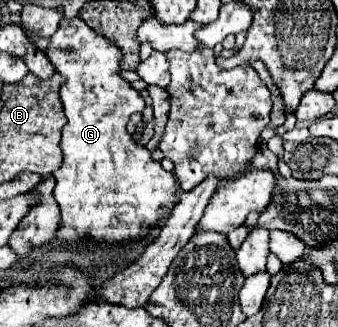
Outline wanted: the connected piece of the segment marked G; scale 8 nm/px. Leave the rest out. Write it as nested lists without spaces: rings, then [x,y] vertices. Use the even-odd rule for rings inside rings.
[[[63,18],[59,30],[51,38],[49,46],[49,60],[57,72],[61,72],[67,80],[61,86],[61,102],[65,108],[67,124],[61,130],[61,150],[63,150],[63,164],[55,178],[53,196],[61,208],[61,228],[57,240],[61,244],[77,244],[85,238],[93,238],[99,244],[107,246],[121,246],[127,242],[145,240],[153,228],[161,222],[161,208],[173,208],[177,204],[177,178],[163,170],[159,162],[151,160],[151,152],[145,146],[133,142],[131,134],[127,132],[127,122],[131,114],[143,112],[145,102],[137,90],[129,86],[119,76],[119,60],[121,50],[113,46],[105,36],[95,34],[81,18]]]

